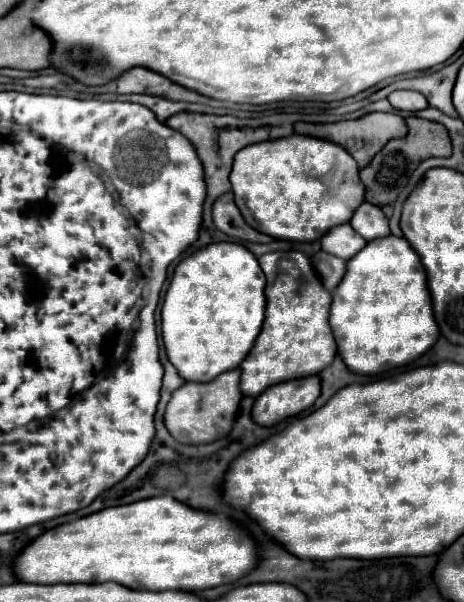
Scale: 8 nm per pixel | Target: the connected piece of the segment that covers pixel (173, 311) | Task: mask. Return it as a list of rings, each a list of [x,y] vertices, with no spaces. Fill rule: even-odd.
[[[211,243],[175,267],[161,309],[161,333],[169,361],[185,381],[209,383],[219,373],[235,369],[251,351],[265,319],[265,273],[259,273],[255,255],[239,243]]]

